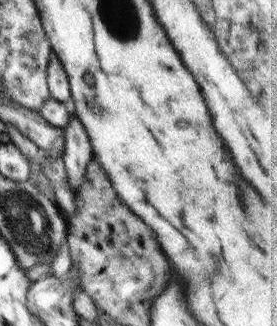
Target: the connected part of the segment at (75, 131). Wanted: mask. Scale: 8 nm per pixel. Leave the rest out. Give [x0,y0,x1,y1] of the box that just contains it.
[62,103,93,193]

